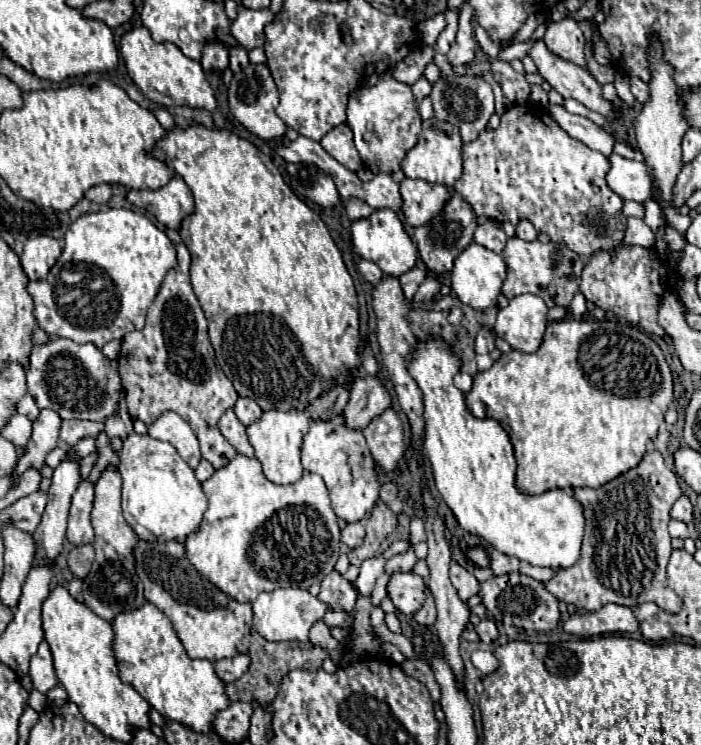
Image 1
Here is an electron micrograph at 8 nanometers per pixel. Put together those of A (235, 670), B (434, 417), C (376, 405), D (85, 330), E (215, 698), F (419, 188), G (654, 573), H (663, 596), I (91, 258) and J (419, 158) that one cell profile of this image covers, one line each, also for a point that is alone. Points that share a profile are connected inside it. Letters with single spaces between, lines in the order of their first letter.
A
B
C
D I
E
F
G H
J

